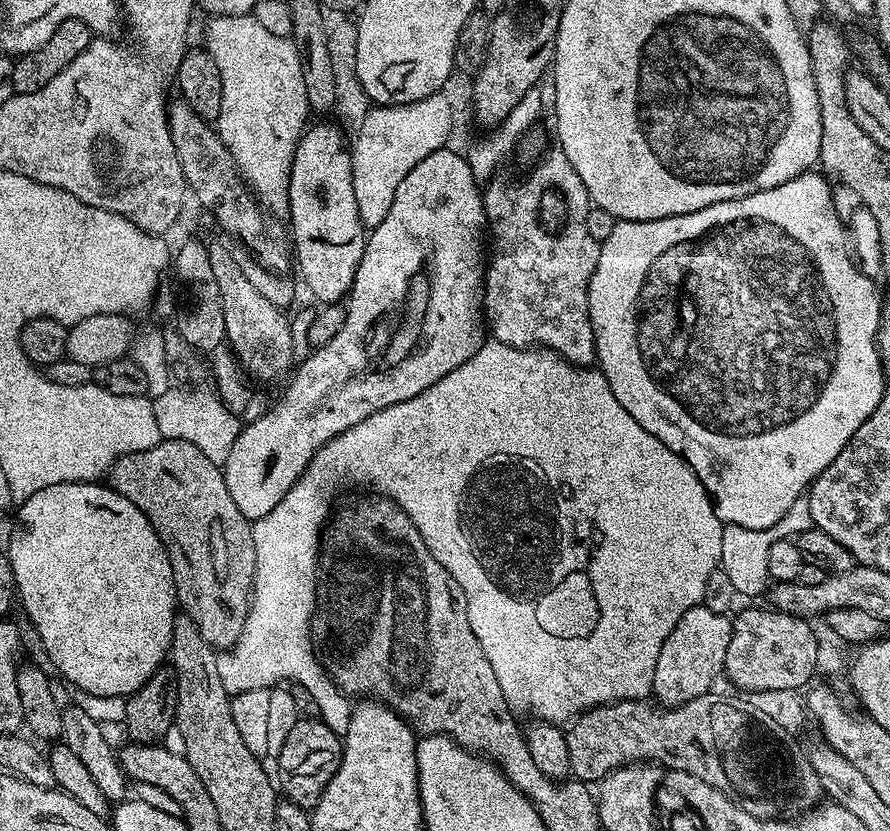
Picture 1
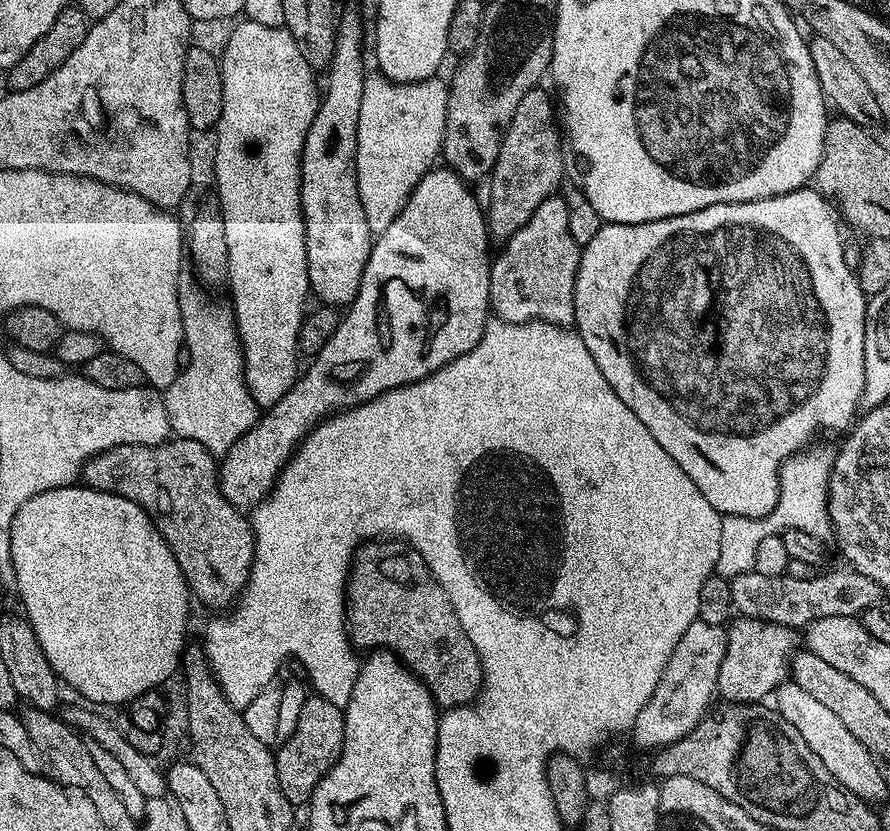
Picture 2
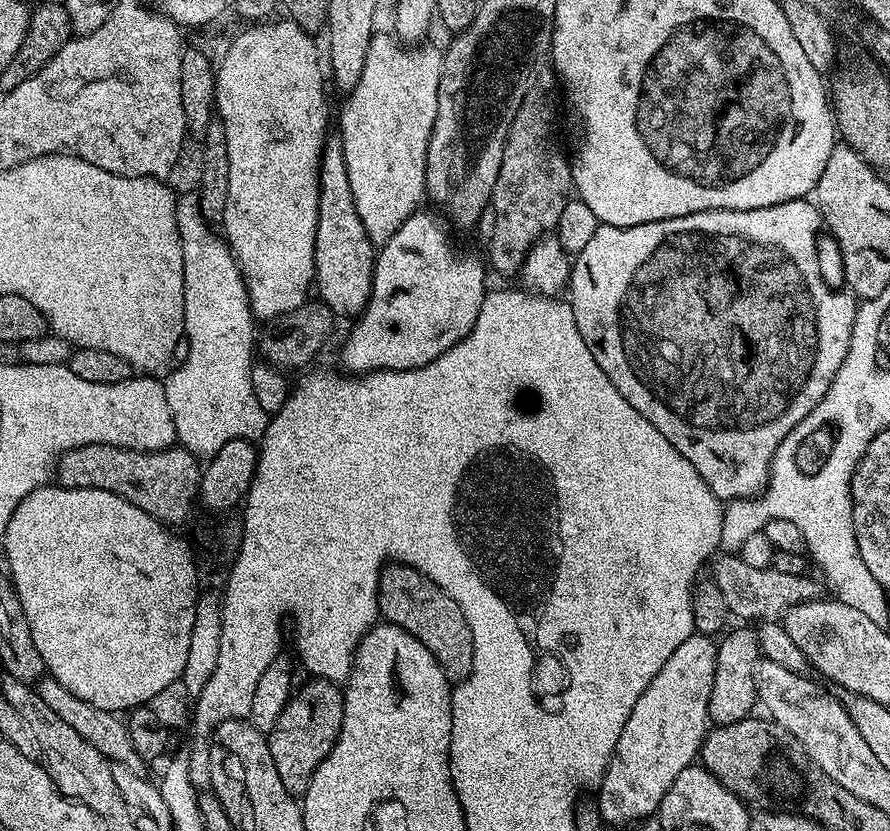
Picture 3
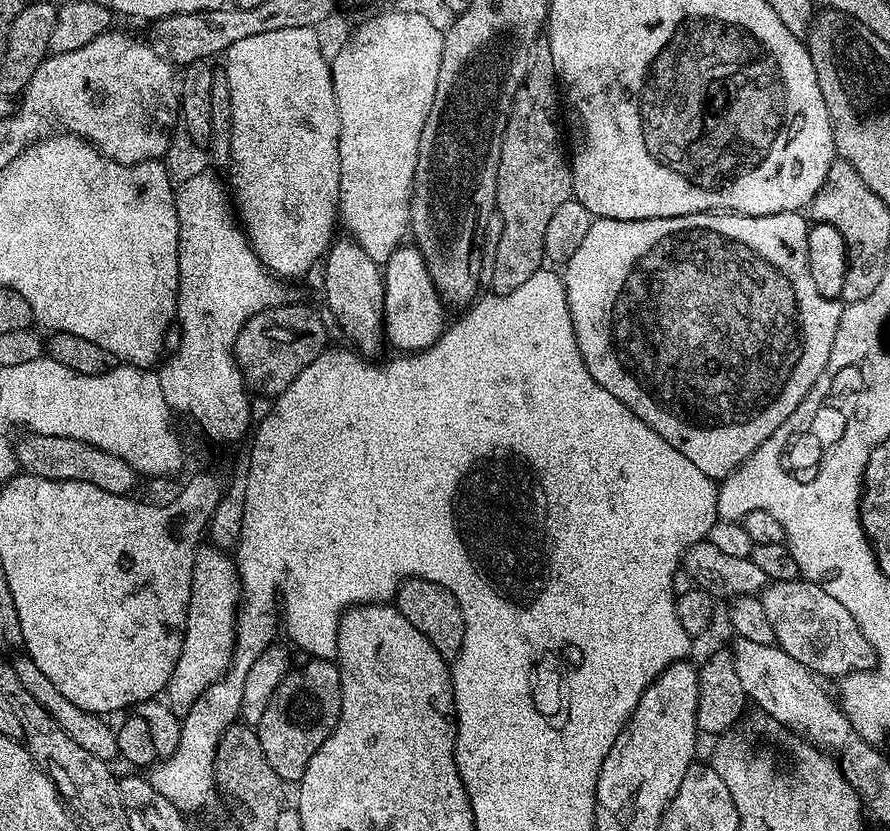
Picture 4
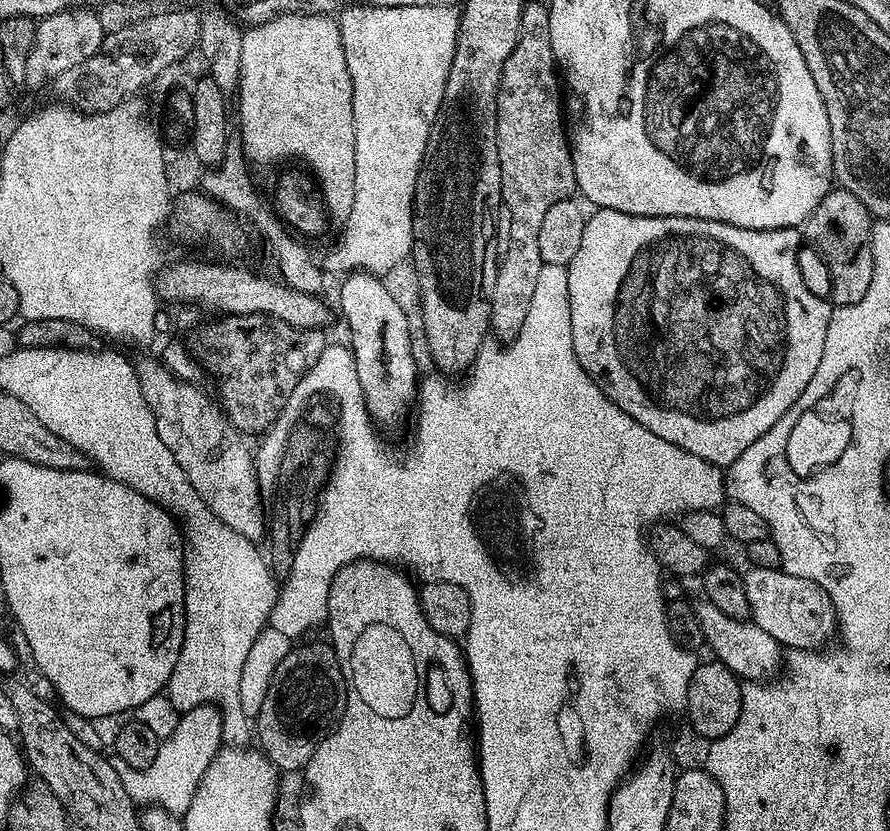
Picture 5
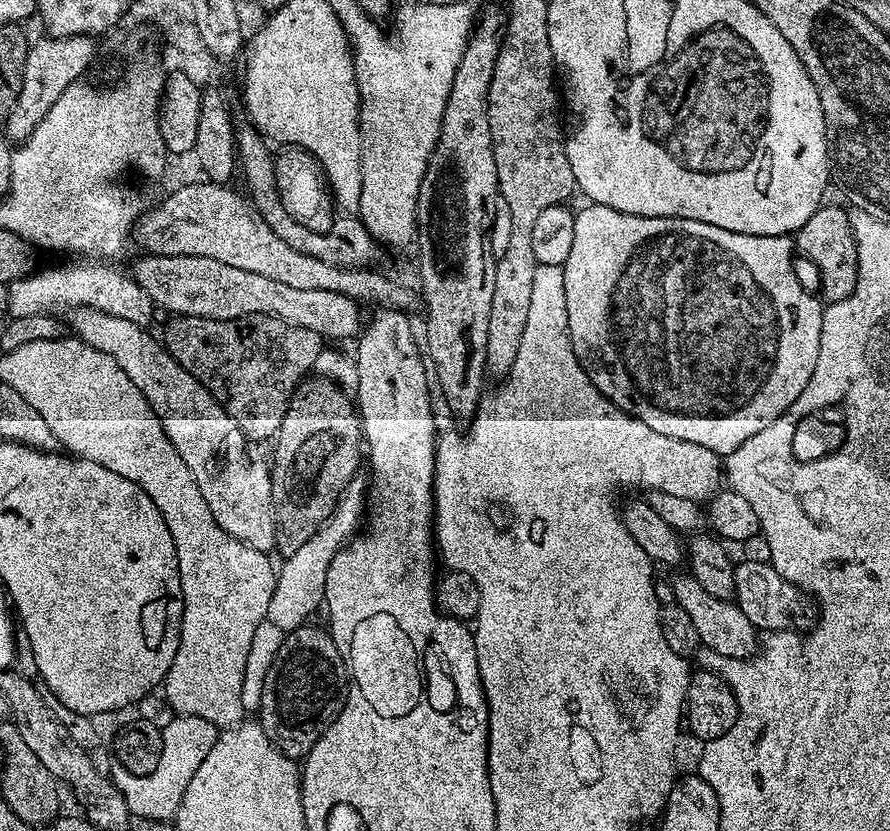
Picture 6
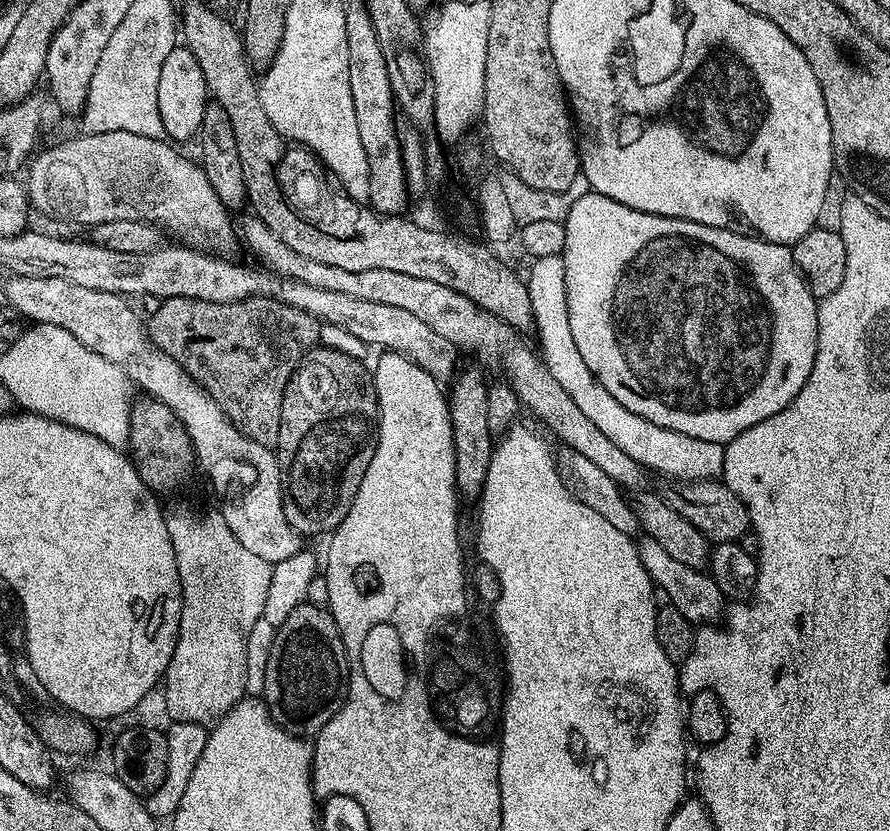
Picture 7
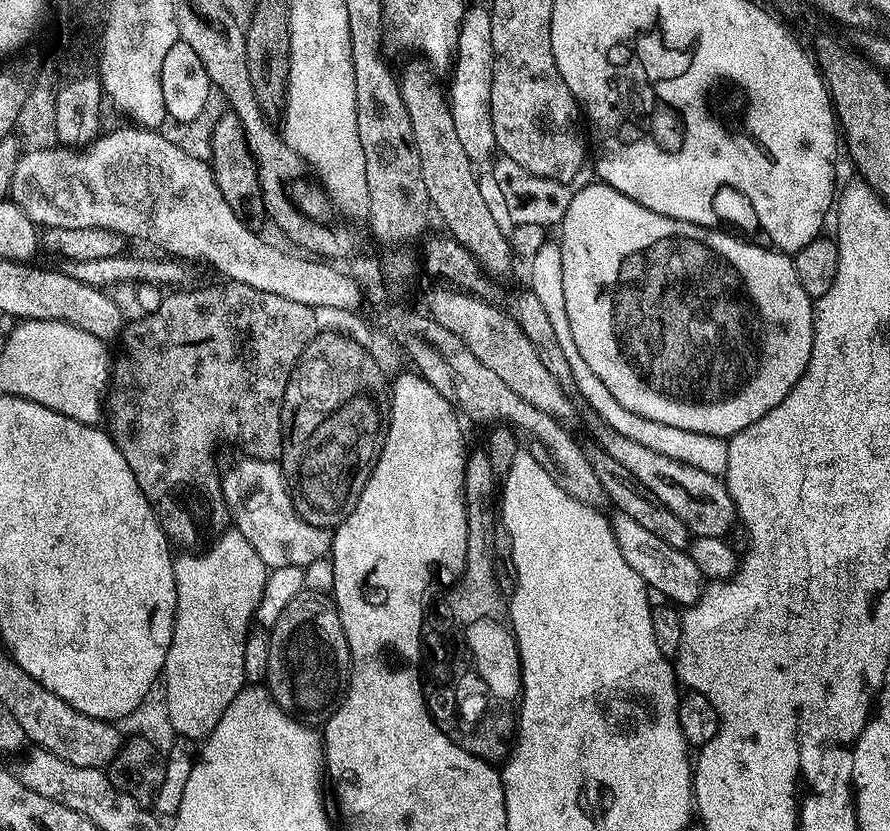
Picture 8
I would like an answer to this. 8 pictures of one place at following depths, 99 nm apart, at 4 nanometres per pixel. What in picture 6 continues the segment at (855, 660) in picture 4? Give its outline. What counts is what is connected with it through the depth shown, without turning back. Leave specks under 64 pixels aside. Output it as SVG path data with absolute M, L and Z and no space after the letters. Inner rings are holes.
M743 561L736 564L734 603L740 607L742 614L746 614L746 618L750 618L757 630L765 633L808 630L818 619L817 605L795 584L782 578L782 574L778 574L778 570L774 570L769 562Z

